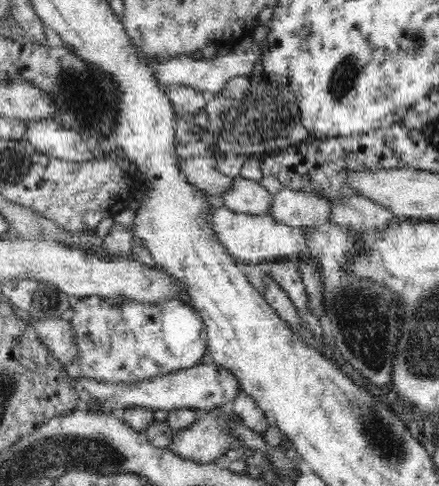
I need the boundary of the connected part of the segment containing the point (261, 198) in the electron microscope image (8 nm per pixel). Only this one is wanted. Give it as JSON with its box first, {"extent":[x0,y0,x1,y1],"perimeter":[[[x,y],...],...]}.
{"extent":[219,175,272,215],"perimeter":[[[235,175],[230,186],[219,196],[223,207],[249,215],[265,214],[272,198],[259,181],[245,179],[240,175]]]}

